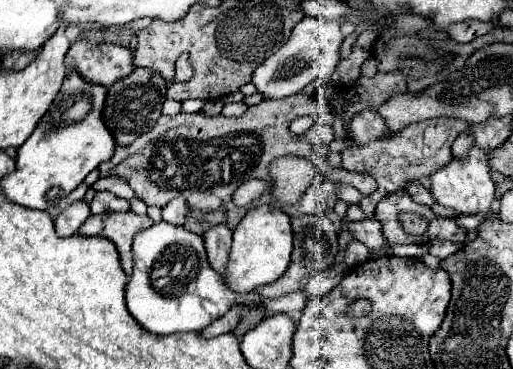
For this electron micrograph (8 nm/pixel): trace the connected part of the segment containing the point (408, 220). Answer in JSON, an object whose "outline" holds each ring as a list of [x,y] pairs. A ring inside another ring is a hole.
{"outline":[[[401,213],[399,215],[399,222],[403,229],[412,235],[422,235],[429,225],[427,219],[415,213]]]}

